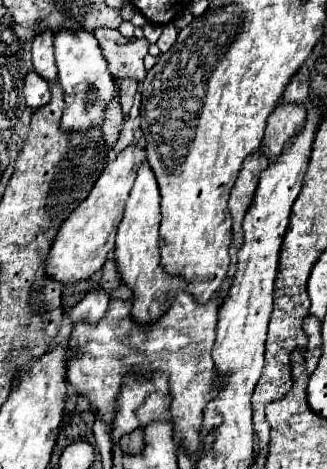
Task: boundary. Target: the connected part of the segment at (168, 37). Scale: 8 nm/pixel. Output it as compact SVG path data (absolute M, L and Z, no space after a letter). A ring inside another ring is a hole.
M167 23L165 27L163 27L163 33L161 33L161 37L159 37L159 41L157 41L157 45L159 45L159 49L161 49L161 53L165 53L173 43L175 43L175 39L177 39L177 27L173 25L173 23Z

